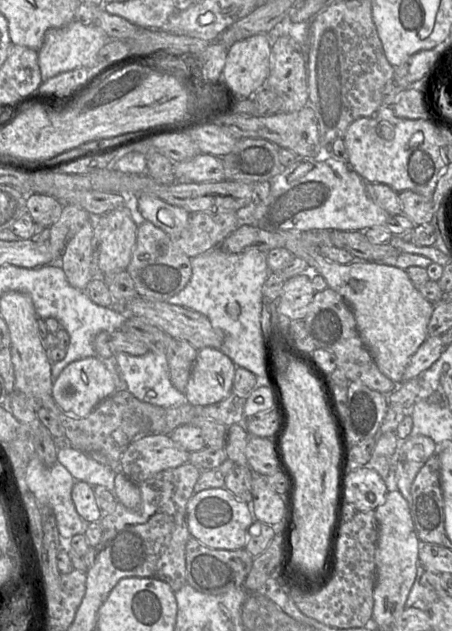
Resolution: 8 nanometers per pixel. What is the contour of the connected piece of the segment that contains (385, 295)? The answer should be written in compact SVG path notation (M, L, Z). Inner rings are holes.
M271 231L271 232L278 232L282 234L283 238L285 239L285 248L289 250L294 256L300 257L304 259L308 265L312 268L314 268L320 275L322 275L328 285L328 288L333 289L338 294L340 294L344 300L347 302L347 304L350 306L357 325L357 331L360 335L360 338L362 339L364 345L369 350L374 362L376 363L378 369L389 379L391 379L396 384L401 384L403 382L403 374L405 371L405 368L412 357L412 355L418 350L418 348L424 343L426 338L428 337L428 324L431 319L431 315L433 314L434 305L427 301L419 292L419 290L415 287L415 285L412 283L411 279L409 278L406 270L386 265L380 262L374 262L374 261L365 261L365 260L354 260L353 262L349 264L339 264L333 261L327 260L324 256L321 255L321 250L318 247L313 247L311 245L305 244L301 238L300 234L301 232L288 232L288 231Z

